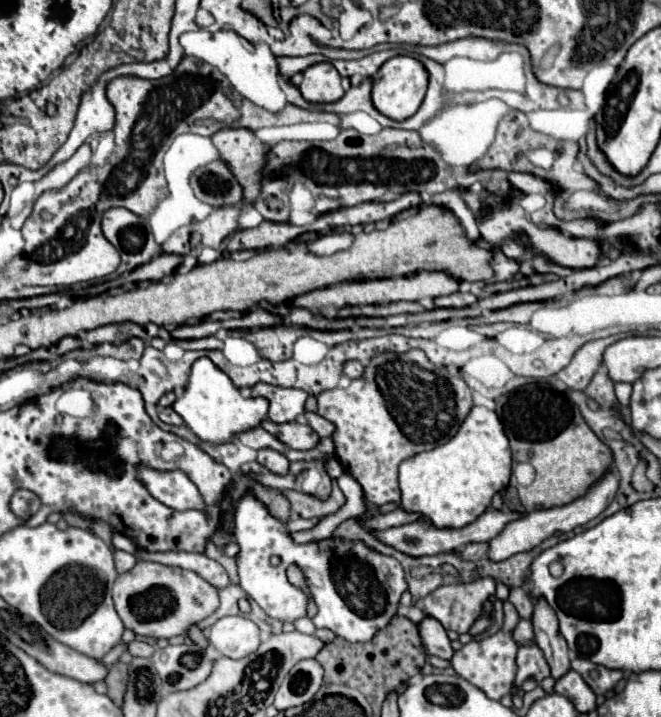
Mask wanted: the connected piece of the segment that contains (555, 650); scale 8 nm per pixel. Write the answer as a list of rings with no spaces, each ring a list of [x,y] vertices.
[[[544,597],[534,599],[534,613],[532,613],[532,627],[536,635],[536,645],[544,651],[544,657],[550,665],[552,677],[564,675],[570,669],[568,659],[568,645],[558,629],[558,619],[554,609],[546,603]]]

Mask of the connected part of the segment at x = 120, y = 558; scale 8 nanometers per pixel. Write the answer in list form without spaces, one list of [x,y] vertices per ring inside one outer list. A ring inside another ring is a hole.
[[[114,551],[114,561],[116,561],[116,571],[126,573],[126,571],[130,571],[130,567],[134,567],[136,557],[126,551]]]

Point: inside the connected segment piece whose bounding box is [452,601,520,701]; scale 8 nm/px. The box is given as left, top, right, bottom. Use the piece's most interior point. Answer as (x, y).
(489, 664)

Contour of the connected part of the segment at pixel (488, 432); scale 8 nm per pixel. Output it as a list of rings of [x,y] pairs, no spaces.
[[[474,405],[450,441],[400,463],[400,505],[406,511],[434,519],[438,527],[466,527],[466,523],[482,515],[490,507],[492,497],[508,485],[510,467],[512,453],[500,417],[496,411]]]

